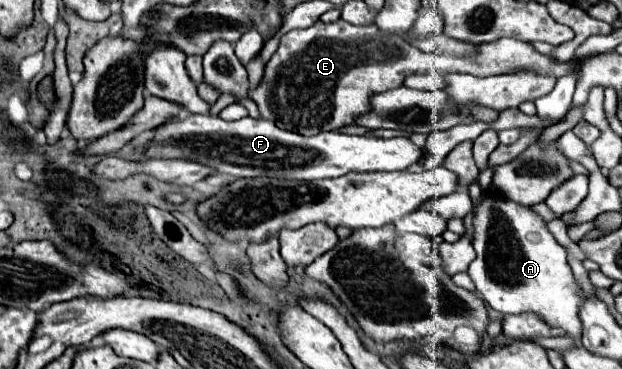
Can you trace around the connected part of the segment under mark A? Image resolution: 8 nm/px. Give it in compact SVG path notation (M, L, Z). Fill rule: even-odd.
M485 190L475 206L473 214L473 248L477 258L469 266L469 276L475 282L479 296L497 312L501 314L521 314L521 312L535 312L539 314L549 326L563 328L573 340L581 336L581 320L579 320L579 306L583 302L583 294L577 290L577 282L573 272L567 264L567 252L563 246L557 244L553 234L547 230L547 224L539 214L531 208L525 208L517 202L505 200L493 190Z

